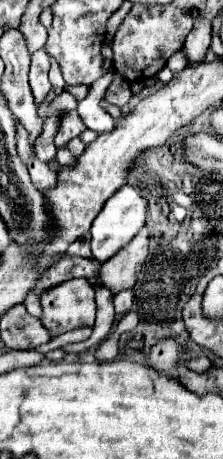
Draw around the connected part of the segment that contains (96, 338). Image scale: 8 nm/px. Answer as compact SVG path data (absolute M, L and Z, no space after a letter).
M104 286L96 288L96 324L94 324L94 332L86 342L66 346L64 348L66 352L70 352L70 354L86 352L90 348L98 348L106 340L106 336L108 336L108 332L114 324L114 316L116 316L114 306L112 306L112 296L114 294L108 288L104 288Z

